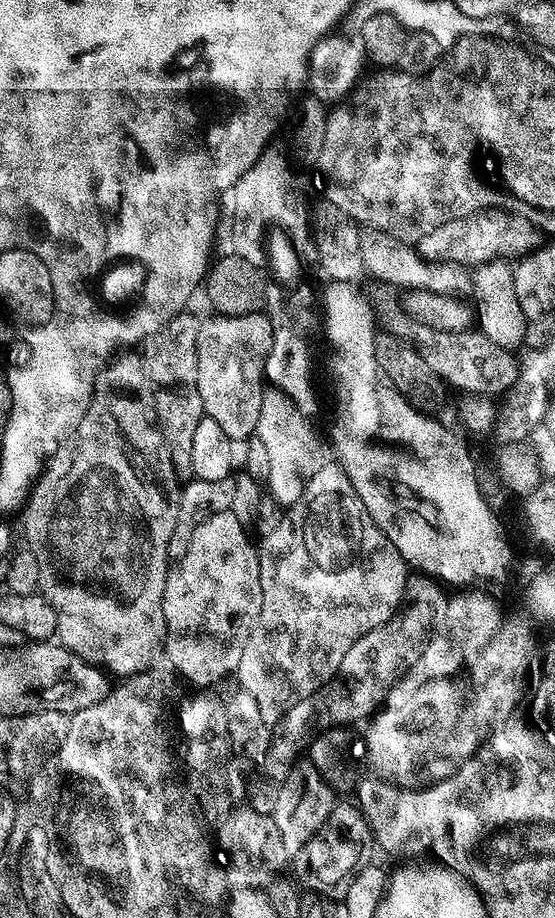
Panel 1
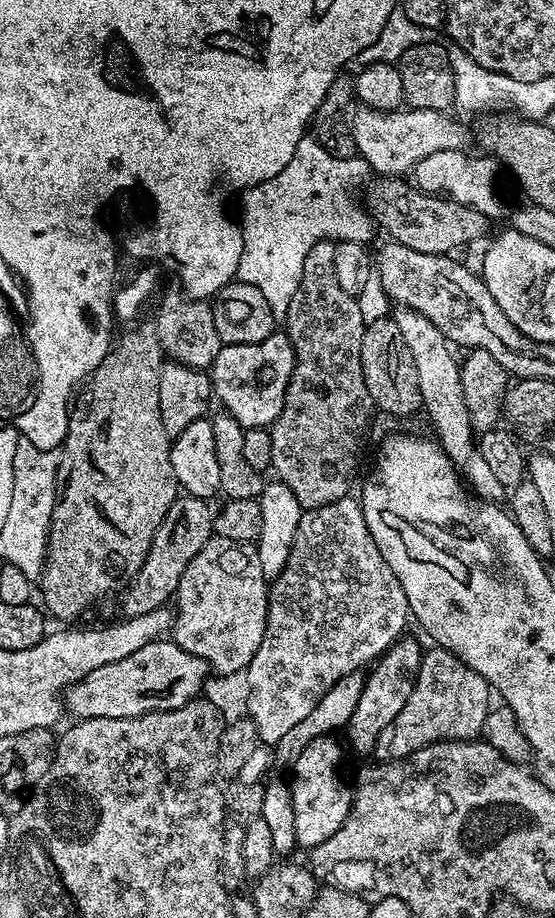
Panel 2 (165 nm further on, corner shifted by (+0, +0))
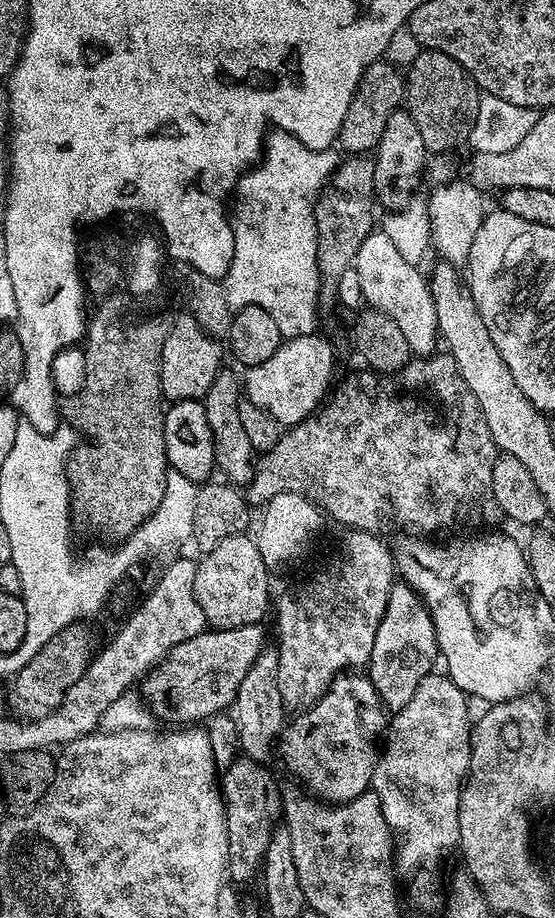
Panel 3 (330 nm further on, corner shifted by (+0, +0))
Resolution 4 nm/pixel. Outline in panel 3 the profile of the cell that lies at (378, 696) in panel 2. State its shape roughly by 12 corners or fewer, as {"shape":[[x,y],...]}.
{"shape":[[393,583],[366,665],[399,714],[438,660],[428,607]]}

